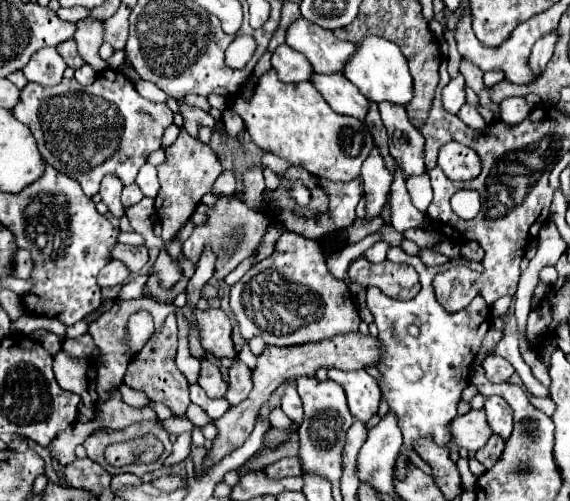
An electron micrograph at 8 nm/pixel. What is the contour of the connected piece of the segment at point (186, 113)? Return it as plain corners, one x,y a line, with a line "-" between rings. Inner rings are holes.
182,104
182,106
180,106
180,114
182,114
182,118
184,118
184,130
186,130
190,136
194,136
194,138
196,138
200,126
214,128
214,124
216,124
216,120
214,120
206,110
196,108
196,106
186,106
186,104

